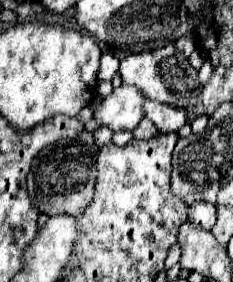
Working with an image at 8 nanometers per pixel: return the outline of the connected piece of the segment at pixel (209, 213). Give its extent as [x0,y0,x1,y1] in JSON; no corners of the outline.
[188,202,216,230]

